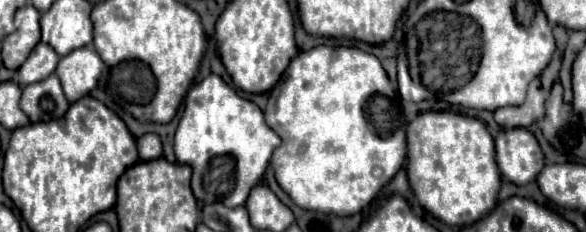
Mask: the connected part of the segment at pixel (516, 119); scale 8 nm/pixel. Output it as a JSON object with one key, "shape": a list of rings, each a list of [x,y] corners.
{"shape":[[[536,78],[528,88],[528,98],[520,106],[504,106],[494,112],[494,120],[502,128],[516,128],[524,126],[528,128],[538,116],[542,116],[544,106],[544,90],[540,88],[540,80]]]}

